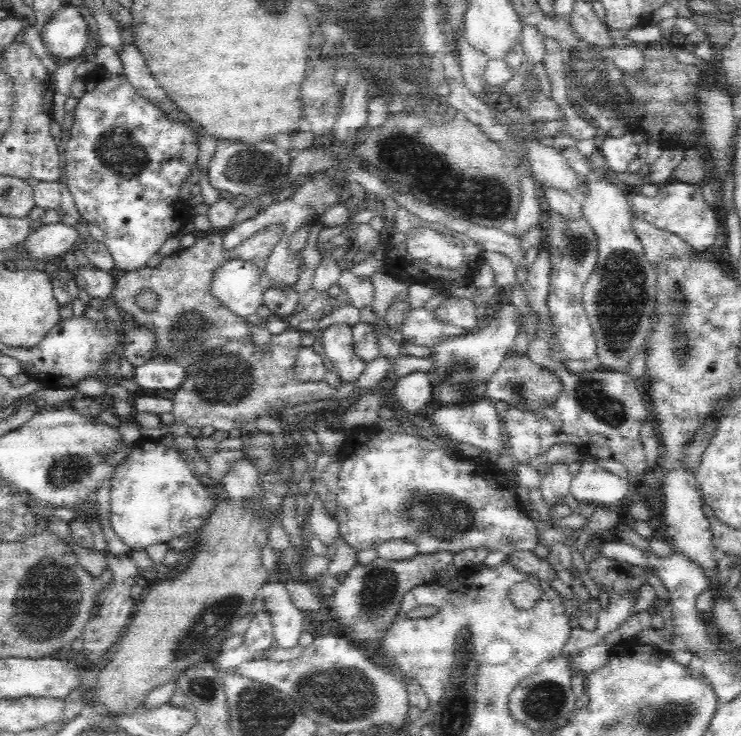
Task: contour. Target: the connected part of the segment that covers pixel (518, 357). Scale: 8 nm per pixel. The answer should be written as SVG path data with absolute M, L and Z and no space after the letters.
M512 350L506 354L506 358L484 388L485 396L494 404L502 401L508 403L510 407L536 413L541 413L545 406L556 402L562 394L562 383L555 374L536 366L527 354L518 354Z

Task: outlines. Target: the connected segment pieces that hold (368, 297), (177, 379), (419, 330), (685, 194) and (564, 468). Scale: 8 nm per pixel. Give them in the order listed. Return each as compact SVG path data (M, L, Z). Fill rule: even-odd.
M349 267L341 271L337 285L346 292L346 299L332 303L333 308L337 309L348 304L359 309L371 306L374 296L371 277L359 278L352 273L352 269Z
M152 360L134 368L135 381L148 390L178 390L185 379L185 367L174 361Z
M443 292L434 294L422 308L411 307L399 328L403 342L412 342L412 344L430 348L430 346L438 344L440 340L453 334L451 325L447 325L438 317L434 317L434 310L443 301L443 295Z
M671 183L662 186L653 197L642 193L627 195L631 210L644 224L654 225L658 230L675 234L682 238L686 245L694 251L702 253L716 244L719 232L722 230L722 221L704 201L699 185L688 183Z
M560 460L551 466L548 474L545 474L541 480L540 492L541 497L544 499L550 508L558 506L564 496L569 494L572 475L568 471L569 464Z

